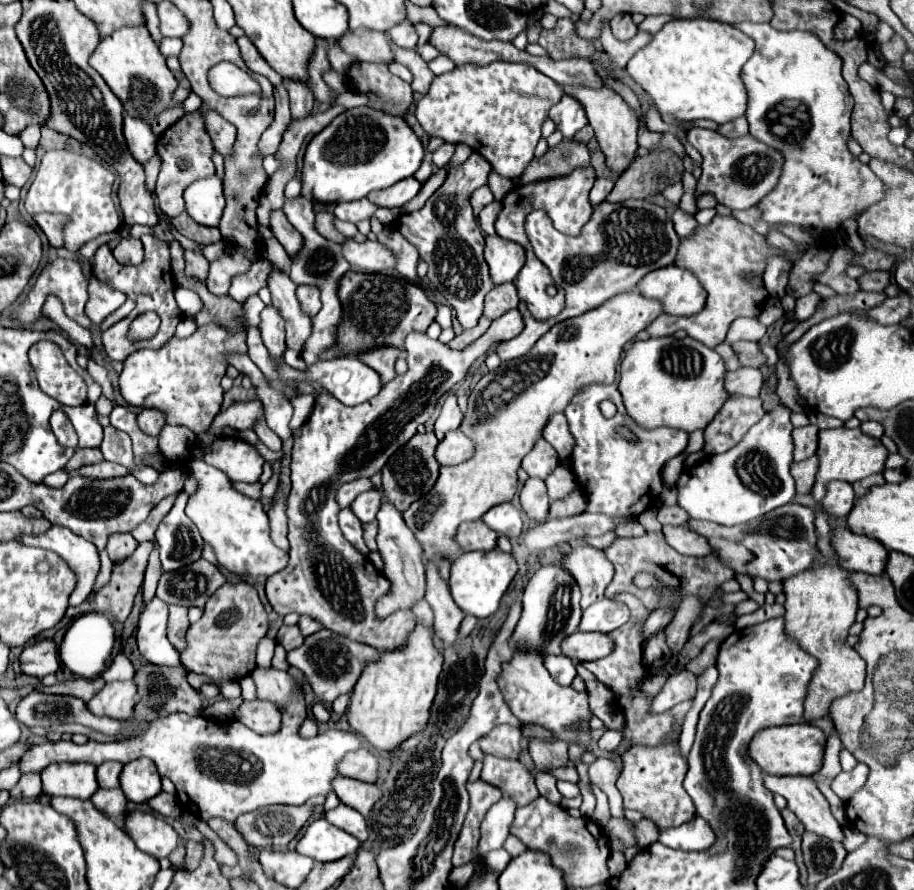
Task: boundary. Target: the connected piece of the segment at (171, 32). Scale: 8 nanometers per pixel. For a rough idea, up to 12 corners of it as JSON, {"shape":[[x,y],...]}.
{"shape":[[171,2],[157,4],[161,36],[181,38],[185,16]]}

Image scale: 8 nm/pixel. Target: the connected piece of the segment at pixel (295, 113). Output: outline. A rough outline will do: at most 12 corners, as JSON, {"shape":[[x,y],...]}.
{"shape":[[283,80],[291,116],[295,120],[311,116],[313,92],[293,80]]}

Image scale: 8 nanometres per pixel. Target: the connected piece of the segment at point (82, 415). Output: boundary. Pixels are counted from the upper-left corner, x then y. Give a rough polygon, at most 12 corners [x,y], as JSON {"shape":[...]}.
{"shape":[[77,366],[89,386],[87,402],[63,408],[79,436],[77,448],[99,448],[103,428],[95,402],[101,388]]}

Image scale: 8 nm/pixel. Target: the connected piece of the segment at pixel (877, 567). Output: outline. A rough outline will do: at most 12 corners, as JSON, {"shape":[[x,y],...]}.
{"shape":[[835,528],[845,570],[885,572],[889,552],[877,540]]}

